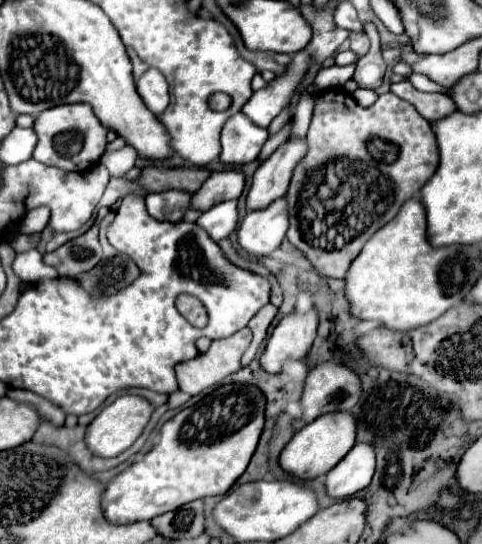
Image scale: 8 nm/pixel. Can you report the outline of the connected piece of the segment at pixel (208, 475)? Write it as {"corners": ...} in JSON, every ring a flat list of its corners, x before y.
{"corners":[[226,383,208,393,200,403,174,415,170,421,162,425,160,443,154,445,142,461,132,463,114,481,106,485,104,515,108,515,108,521,116,525,132,521,150,521,162,513,182,507,188,501,210,495,224,495,234,485,234,481,246,471,250,457,256,451,266,421,264,409,266,409,266,397,256,385]]}

